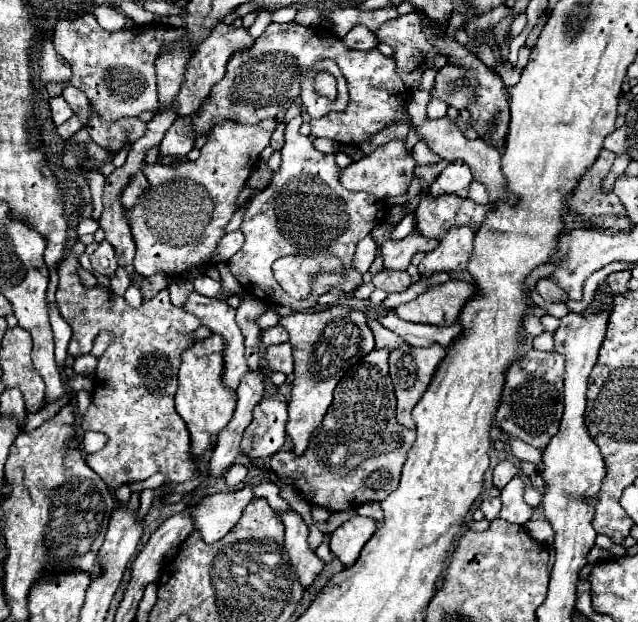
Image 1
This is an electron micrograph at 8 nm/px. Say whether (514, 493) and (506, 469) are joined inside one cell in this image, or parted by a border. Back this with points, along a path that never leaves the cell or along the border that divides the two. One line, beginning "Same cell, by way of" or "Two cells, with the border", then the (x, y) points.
Two cells, with the border (499, 491), (502, 491), (502, 488), (515, 475), (521, 474)

